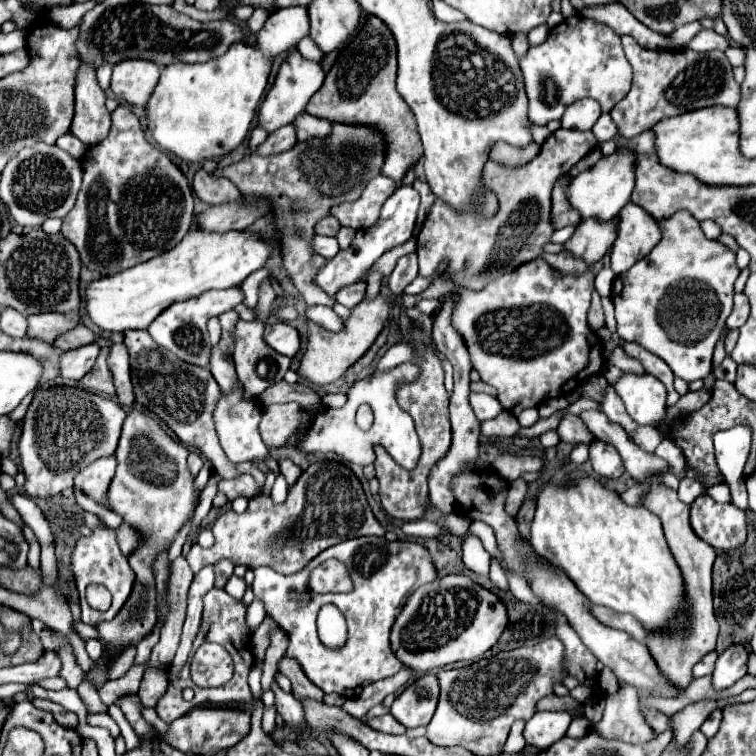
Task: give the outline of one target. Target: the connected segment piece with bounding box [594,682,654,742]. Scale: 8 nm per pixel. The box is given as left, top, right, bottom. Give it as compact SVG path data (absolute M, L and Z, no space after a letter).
M620 682L618 690L606 698L604 716L594 730L604 734L604 738L618 738L624 742L648 742L654 738L654 732L636 706L636 694L640 694L638 688Z

